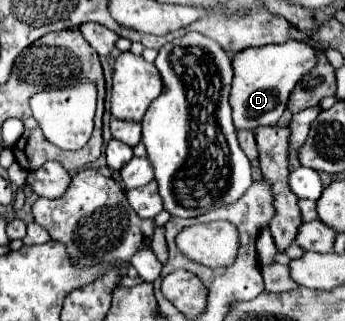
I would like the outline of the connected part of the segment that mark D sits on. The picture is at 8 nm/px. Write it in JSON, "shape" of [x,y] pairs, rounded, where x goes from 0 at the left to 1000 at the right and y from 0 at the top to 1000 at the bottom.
{"shape":[[[832,125],[820,137],[780,137],[757,150],[722,150],[675,168],[675,274],[664,324],[675,336],[675,380],[687,405],[739,405],[745,393],[791,393],[832,336],[838,299],[878,231],[901,224],[919,199],[919,156],[884,131]]]}

